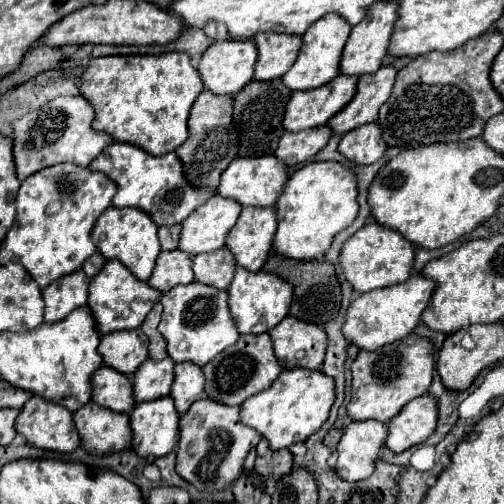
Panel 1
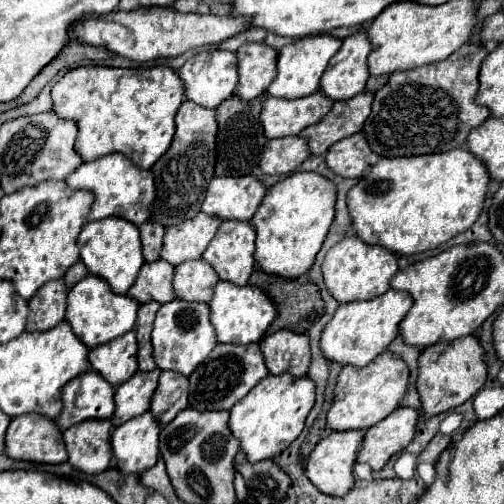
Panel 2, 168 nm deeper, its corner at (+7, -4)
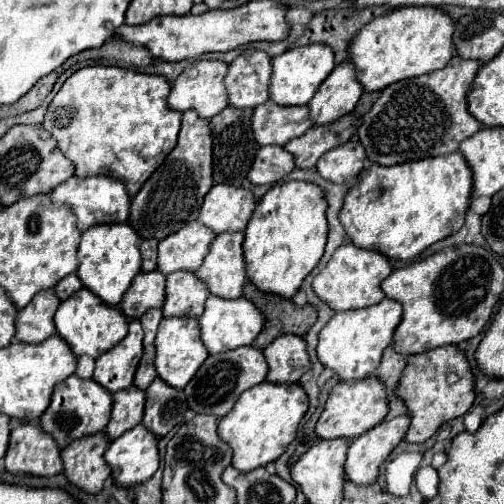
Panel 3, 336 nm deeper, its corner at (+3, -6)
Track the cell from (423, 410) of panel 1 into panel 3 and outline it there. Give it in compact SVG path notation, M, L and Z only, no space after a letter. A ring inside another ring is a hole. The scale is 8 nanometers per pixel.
M405 414L393 420L383 420L367 434L351 440L345 462L345 476L361 486L373 484L379 476L379 466L389 458L393 448L405 438L409 426L411 418Z

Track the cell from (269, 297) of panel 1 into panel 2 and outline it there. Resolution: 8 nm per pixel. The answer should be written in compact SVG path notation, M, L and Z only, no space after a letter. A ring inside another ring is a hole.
M219 282L213 292L213 300L209 302L211 308L211 324L215 328L217 342L221 344L251 344L259 342L273 318L277 316L277 310L273 302L255 286L235 286L229 282Z

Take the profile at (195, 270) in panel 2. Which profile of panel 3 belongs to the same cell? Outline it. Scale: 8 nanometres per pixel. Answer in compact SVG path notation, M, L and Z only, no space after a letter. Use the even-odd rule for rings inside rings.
M179 270L167 276L167 300L163 304L165 316L195 316L199 318L205 310L209 290L205 282L189 270Z

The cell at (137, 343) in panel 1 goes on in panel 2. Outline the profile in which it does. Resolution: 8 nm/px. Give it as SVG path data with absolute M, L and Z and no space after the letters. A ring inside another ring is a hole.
M135 330L89 350L89 362L111 386L119 386L129 380L139 370Z

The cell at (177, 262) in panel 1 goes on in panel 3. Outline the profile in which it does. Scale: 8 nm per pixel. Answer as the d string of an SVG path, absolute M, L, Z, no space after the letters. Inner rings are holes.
M159 270L139 272L133 278L131 288L125 292L119 308L129 314L129 318L141 318L149 308L161 308L165 304L165 280L167 276Z

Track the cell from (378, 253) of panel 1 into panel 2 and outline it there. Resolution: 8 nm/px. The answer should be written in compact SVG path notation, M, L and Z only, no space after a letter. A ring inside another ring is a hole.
M347 236L327 252L321 270L325 286L337 302L355 302L355 300L371 300L385 294L391 288L389 282L399 268L397 256L393 252L385 250L383 246L369 246L357 236Z

